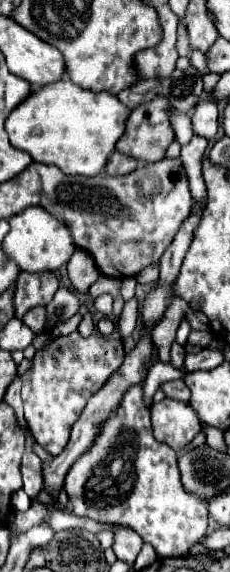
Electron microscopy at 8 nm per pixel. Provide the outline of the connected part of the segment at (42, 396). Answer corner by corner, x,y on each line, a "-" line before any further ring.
79,331
65,337
55,337
45,349
37,351
31,369
23,375
21,397
25,405
25,421
35,441
47,453
55,457
65,449
71,425
77,421
89,397
105,385
105,381
121,367
123,359
125,349
119,337
91,335
85,339

